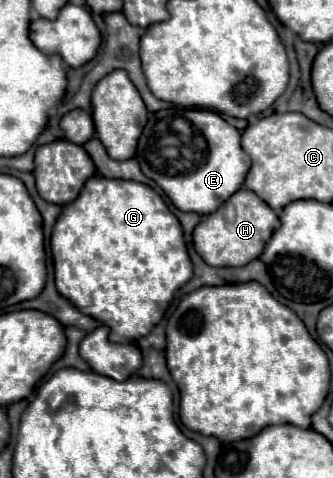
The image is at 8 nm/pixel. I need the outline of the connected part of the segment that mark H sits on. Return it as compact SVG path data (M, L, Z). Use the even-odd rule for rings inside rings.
M238 190L216 212L202 218L194 230L194 248L210 266L244 266L262 254L266 242L278 226L278 216L264 200L260 200L252 190Z

